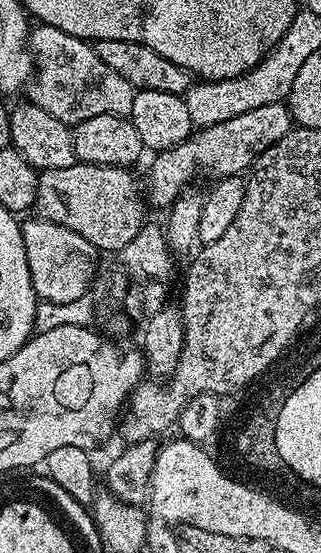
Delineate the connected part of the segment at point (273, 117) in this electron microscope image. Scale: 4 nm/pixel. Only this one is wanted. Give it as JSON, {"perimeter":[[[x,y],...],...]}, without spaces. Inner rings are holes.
{"perimeter":[[[283,101],[265,104],[254,111],[243,112],[234,119],[224,120],[212,127],[197,129],[182,144],[169,150],[159,151],[148,170],[146,182],[146,202],[149,207],[171,207],[172,203],[193,185],[195,178],[234,178],[252,169],[258,156],[266,152],[282,136],[292,129],[292,111]]]}

